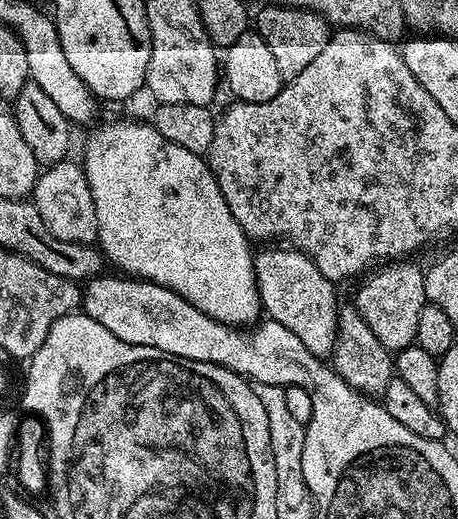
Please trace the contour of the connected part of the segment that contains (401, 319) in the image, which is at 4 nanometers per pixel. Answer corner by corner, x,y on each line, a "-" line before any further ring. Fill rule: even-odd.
390,262
379,267
382,269
375,276
367,275
358,288
358,313
364,322
368,322
372,334
376,334
376,338
380,338
380,343
392,354
397,354
401,348
408,348
417,341
416,325
420,322
420,310
424,310
428,303
424,290
425,271
406,263
410,262

